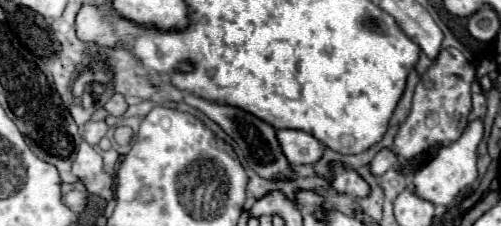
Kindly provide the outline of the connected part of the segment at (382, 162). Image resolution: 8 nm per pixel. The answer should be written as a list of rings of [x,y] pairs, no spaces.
[[[384,147],[372,161],[372,173],[374,175],[382,175],[386,173],[394,163],[398,161],[398,155],[392,151],[392,147]]]

